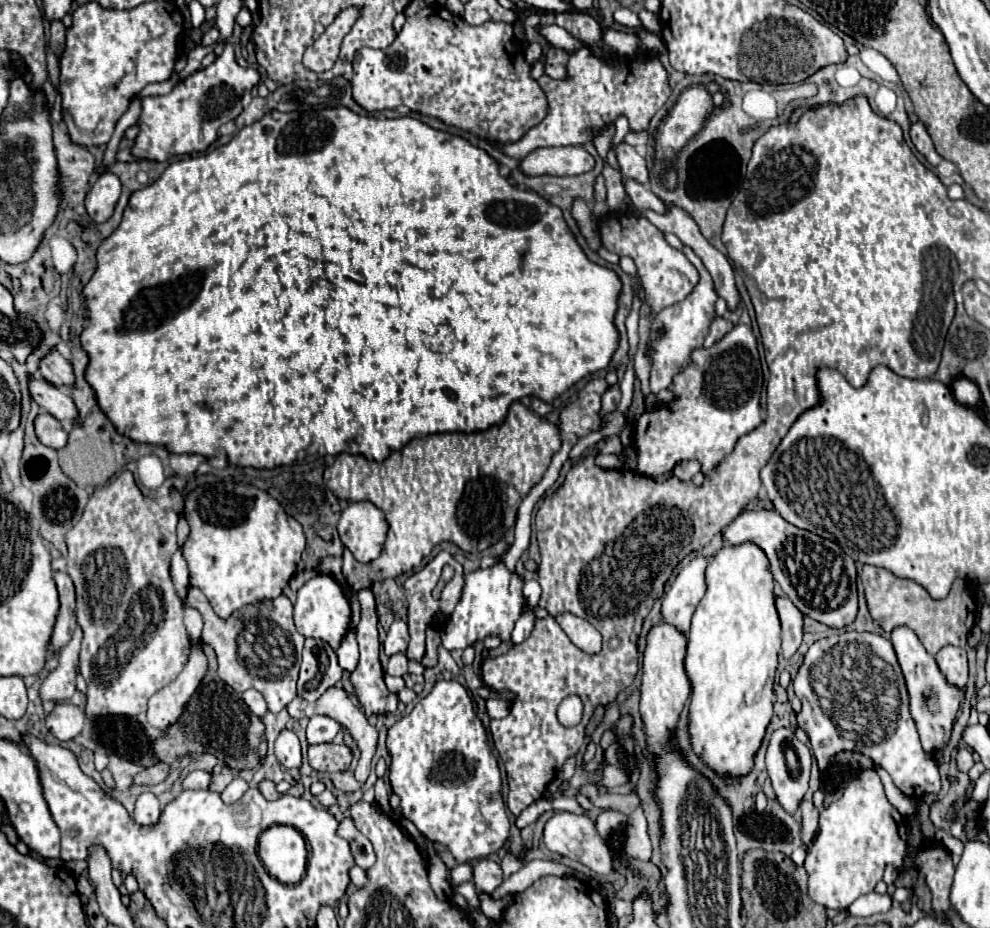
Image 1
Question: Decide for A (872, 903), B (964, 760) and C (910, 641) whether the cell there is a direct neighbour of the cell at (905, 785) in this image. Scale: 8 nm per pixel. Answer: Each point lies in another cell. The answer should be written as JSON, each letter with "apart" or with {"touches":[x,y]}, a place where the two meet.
{"A":"apart","B":"apart","C":{"touches":[909,702]}}

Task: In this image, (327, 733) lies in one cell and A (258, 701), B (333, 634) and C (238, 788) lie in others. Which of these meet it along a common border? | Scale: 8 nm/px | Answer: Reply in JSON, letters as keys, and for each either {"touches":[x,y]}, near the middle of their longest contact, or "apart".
{"A":"apart","B":"apart","C":"apart"}

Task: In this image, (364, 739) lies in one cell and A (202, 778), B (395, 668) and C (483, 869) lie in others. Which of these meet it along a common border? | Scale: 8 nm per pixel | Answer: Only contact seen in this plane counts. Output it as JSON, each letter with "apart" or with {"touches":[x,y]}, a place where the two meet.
{"A":"apart","B":"apart","C":"apart"}

